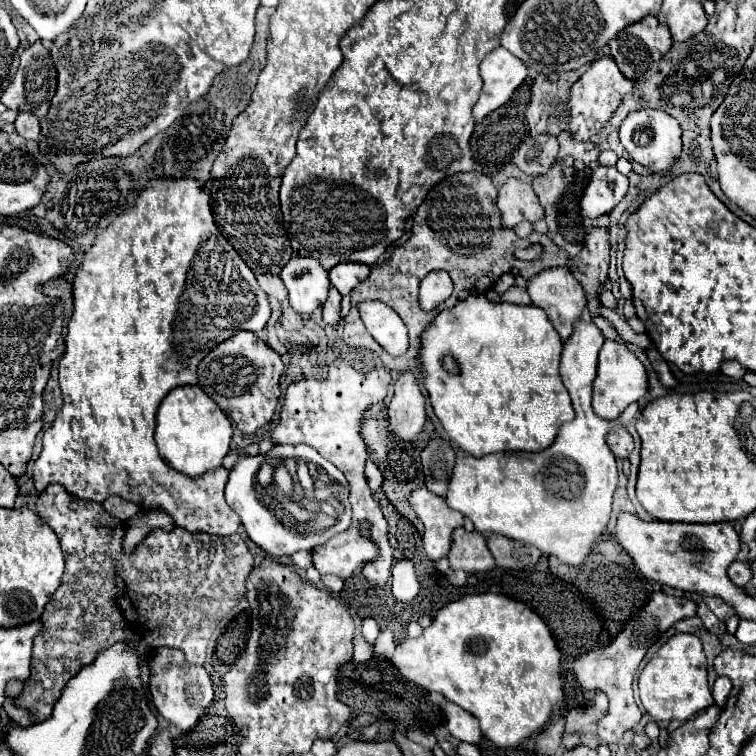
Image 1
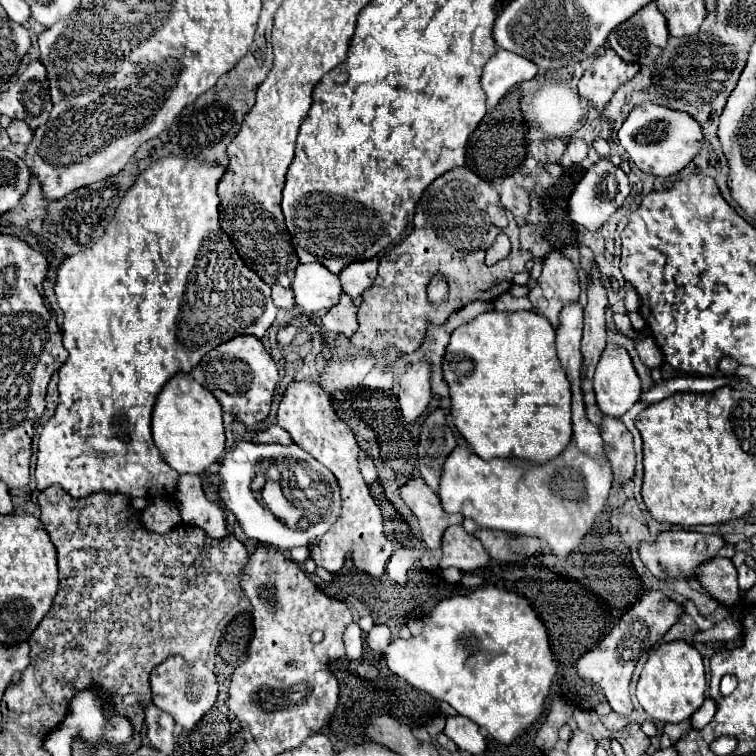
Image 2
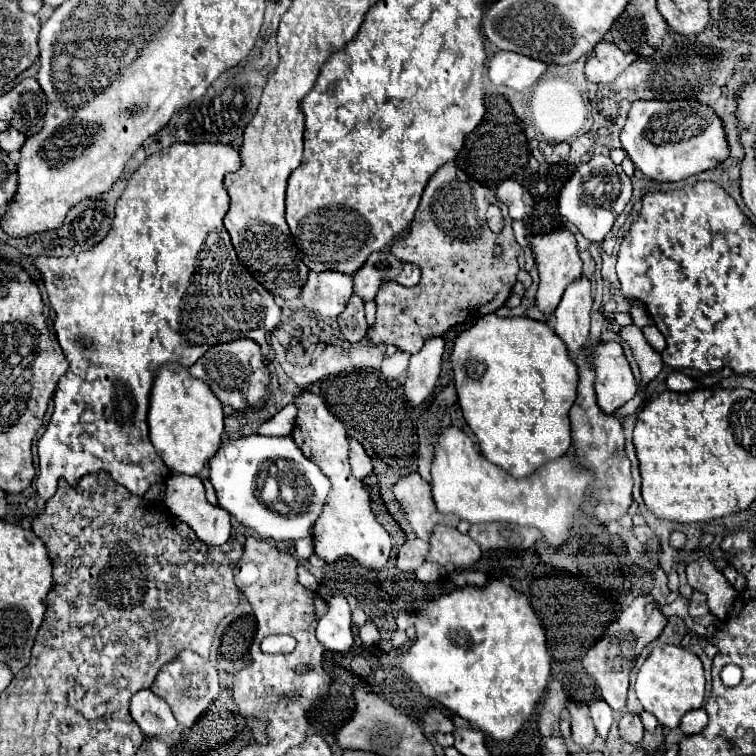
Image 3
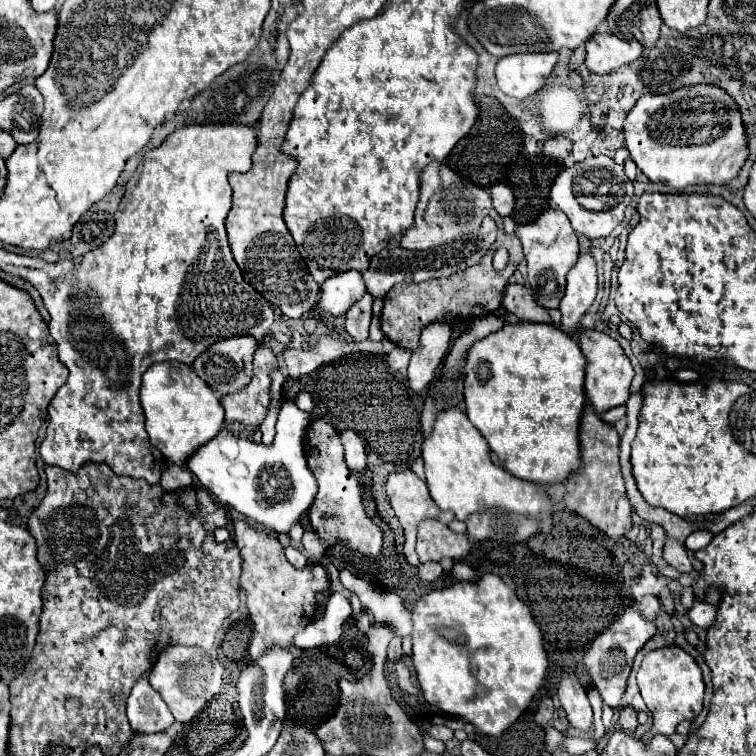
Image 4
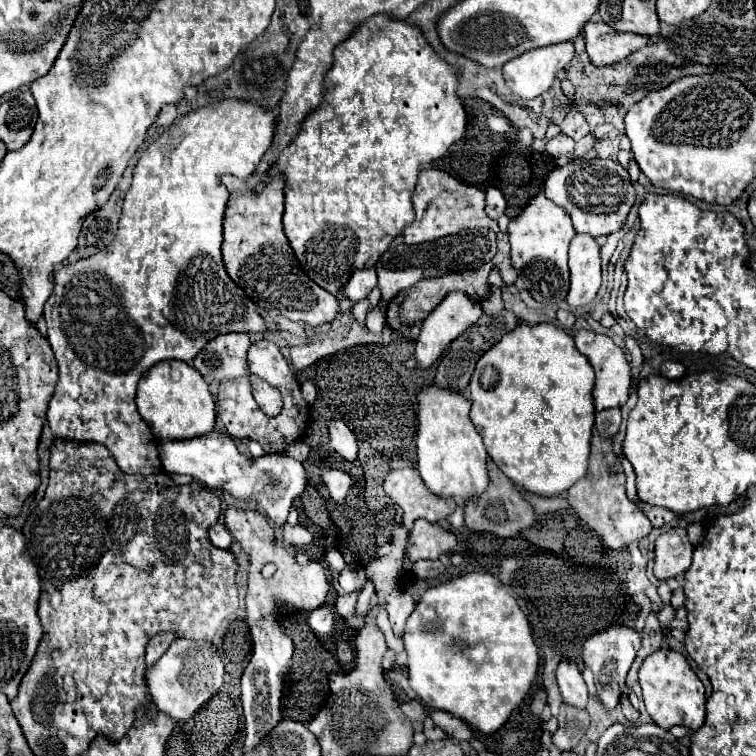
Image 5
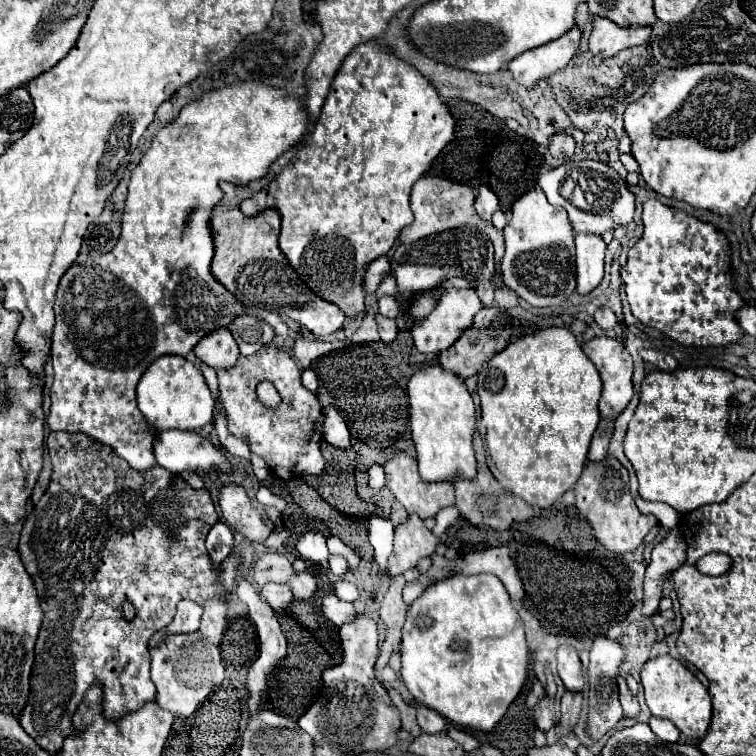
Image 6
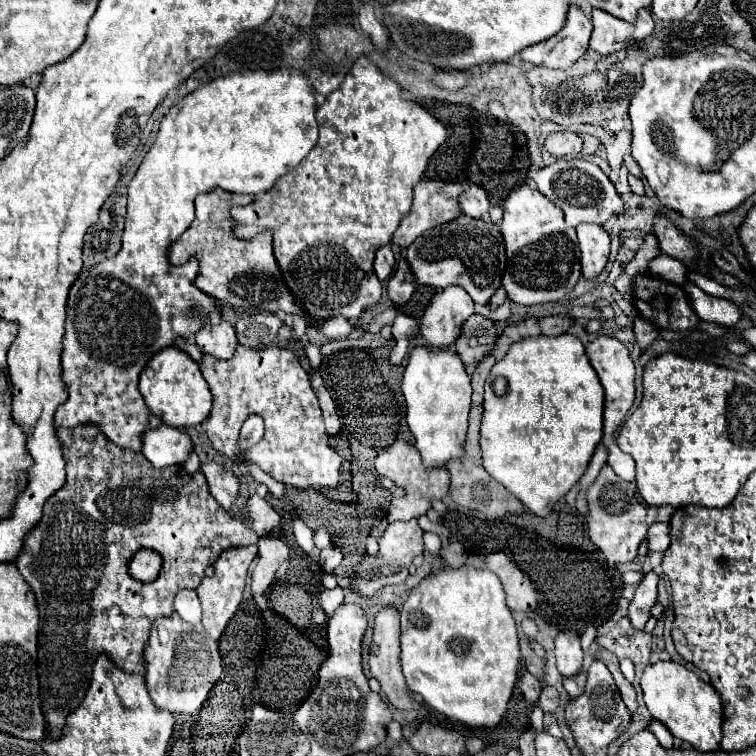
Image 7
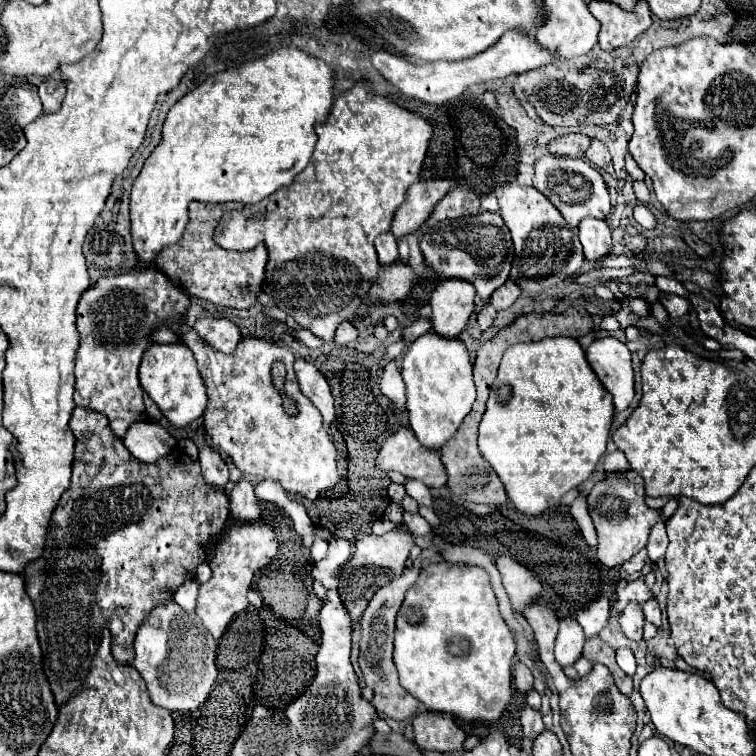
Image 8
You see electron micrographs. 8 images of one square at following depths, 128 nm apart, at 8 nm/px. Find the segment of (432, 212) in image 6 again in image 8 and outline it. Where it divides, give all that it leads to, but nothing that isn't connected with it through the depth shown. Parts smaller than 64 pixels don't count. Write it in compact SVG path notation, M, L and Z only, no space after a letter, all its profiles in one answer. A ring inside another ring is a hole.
M422 180L412 184L408 188L406 202L396 210L392 220L390 232L396 236L396 240L418 232L432 214L432 208L438 204L440 198L448 194L450 188L450 180Z

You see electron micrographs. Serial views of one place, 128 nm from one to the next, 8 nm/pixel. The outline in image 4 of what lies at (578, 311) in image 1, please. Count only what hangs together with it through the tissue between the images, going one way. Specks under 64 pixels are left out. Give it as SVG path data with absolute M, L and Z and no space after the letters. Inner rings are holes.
M546 208L532 224L522 224L516 228L516 236L522 242L524 256L528 260L528 282L532 286L534 298L546 310L558 308L564 288L566 288L566 274L578 260L578 238L570 226L570 220L564 212Z

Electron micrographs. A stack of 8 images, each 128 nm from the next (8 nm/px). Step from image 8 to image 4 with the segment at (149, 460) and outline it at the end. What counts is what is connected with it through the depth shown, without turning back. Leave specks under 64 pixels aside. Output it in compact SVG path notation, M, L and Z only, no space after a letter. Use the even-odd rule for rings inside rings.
M284 402L284 412L278 416L276 424L276 438L274 442L262 444L254 440L242 440L232 436L230 432L222 430L214 440L204 444L186 464L186 468L196 474L200 482L208 482L210 494L224 506L244 514L246 518L266 526L274 534L288 534L294 524L300 522L300 518L310 510L312 500L316 498L316 480L308 468L304 450L302 450L302 434L306 430L306 424L310 422L310 416L296 408L294 402ZM264 468L280 468L284 476L288 476L288 500L278 500L272 504L264 492L260 492L260 472Z

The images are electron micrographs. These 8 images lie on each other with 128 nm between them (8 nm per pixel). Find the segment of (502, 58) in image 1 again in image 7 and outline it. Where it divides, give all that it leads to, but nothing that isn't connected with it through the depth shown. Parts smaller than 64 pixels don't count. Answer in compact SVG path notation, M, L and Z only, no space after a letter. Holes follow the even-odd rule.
M570 6L564 28L552 38L524 48L524 52L520 52L520 60L534 66L566 70L580 56L584 56L588 50L590 34L592 22L576 6Z

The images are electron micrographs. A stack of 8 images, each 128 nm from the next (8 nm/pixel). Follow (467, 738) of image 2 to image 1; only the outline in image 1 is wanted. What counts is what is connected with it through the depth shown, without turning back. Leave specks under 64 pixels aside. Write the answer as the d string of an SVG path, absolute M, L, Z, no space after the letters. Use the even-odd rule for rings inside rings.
M444 700L440 704L440 708L442 708L442 714L444 714L444 726L448 728L448 732L454 738L458 738L462 742L470 742L470 744L480 742L478 720L470 712L462 710L460 706L456 706L456 704L448 702L448 700Z

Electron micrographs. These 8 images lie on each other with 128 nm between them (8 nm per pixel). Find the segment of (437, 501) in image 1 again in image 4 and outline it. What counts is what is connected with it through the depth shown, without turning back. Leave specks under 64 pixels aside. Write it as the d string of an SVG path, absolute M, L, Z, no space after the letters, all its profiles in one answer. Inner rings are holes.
M406 470L406 472L398 472L398 474L390 474L388 476L388 482L386 482L386 494L390 498L390 504L402 524L405 533L405 542L403 544L403 555L407 557L407 561L417 566L420 564L419 557L415 550L418 522L420 520L426 520L426 518L434 518L434 520L440 520L442 524L450 524L454 520L452 512L442 512L430 498L430 492L426 488L426 482L420 480L412 470Z

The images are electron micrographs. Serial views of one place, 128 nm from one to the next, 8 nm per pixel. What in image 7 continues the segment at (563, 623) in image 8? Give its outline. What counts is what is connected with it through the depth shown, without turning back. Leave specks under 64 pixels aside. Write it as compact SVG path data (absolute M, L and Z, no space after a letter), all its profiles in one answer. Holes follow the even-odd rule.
M560 632L554 642L556 668L564 678L578 676L582 670L582 650L580 638L574 632Z

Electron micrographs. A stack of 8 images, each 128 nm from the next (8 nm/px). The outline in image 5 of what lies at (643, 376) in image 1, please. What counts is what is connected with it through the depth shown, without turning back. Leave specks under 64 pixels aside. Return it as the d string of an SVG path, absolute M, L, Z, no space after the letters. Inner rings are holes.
M576 330L572 334L576 348L590 360L596 372L596 384L592 390L594 396L594 406L596 410L606 410L606 408L622 408L628 400L628 390L630 390L630 366L624 356L624 350L612 342L612 338L604 334L596 334L590 330Z

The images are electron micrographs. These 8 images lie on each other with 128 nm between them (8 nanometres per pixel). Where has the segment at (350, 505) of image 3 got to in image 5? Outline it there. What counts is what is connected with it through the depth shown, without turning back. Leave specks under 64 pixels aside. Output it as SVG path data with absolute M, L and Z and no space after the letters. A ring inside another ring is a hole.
M330 466L322 468L322 480L330 492L330 498L334 502L340 502L340 504L344 502L344 496L350 492L350 488L354 484L346 472L342 472L338 468L330 468Z

